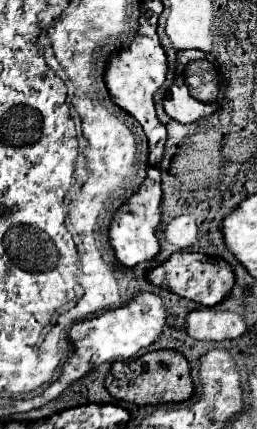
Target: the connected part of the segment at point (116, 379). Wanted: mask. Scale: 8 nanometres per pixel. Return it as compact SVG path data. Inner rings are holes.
M155 350L129 362L115 362L109 374L105 376L105 388L113 398L141 404L141 406L183 402L193 394L189 362L181 352L175 350Z

